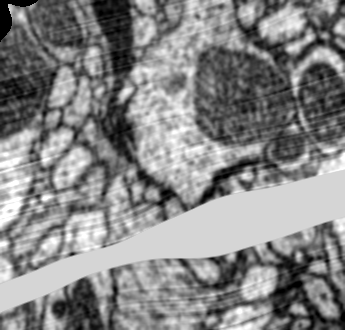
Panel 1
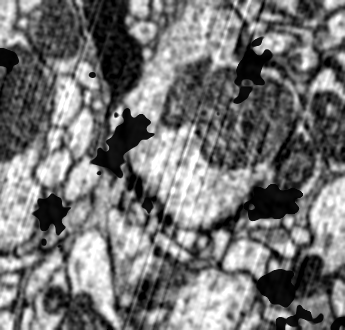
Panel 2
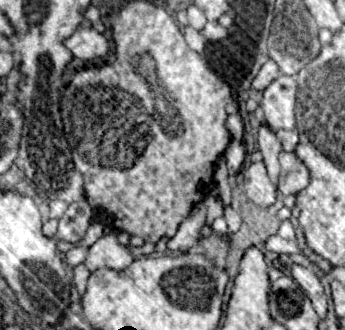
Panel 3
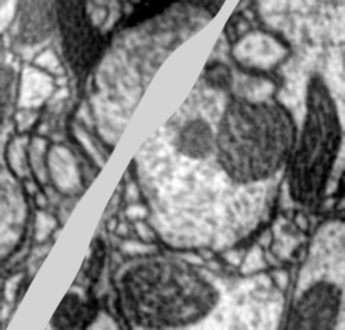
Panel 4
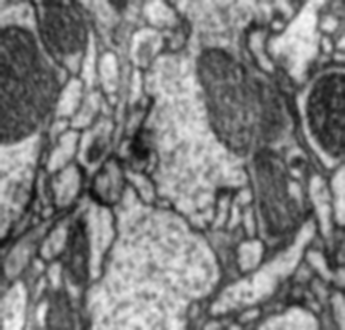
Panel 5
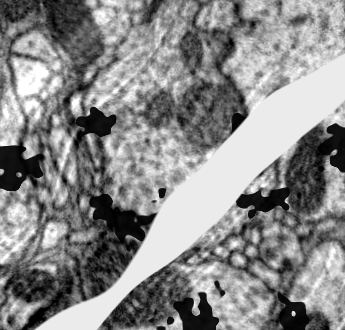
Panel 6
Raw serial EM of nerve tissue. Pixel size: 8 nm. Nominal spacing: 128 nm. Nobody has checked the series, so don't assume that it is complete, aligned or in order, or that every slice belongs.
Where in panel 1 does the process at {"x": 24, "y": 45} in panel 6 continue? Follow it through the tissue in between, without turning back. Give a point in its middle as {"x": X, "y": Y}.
{"x": 93, "y": 64}

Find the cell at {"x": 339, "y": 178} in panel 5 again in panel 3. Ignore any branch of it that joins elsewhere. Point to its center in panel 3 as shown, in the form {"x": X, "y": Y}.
{"x": 28, "y": 261}

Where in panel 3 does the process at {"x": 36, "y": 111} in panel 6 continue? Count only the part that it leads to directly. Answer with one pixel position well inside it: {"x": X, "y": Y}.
{"x": 287, "y": 139}

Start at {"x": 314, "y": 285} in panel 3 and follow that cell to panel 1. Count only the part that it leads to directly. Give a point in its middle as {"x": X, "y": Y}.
{"x": 51, "y": 244}

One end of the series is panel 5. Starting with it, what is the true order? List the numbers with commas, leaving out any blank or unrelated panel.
5, 1, 2, 3, 4, 6

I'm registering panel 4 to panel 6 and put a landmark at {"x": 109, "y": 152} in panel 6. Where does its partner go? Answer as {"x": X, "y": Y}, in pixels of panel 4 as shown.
{"x": 138, "y": 182}

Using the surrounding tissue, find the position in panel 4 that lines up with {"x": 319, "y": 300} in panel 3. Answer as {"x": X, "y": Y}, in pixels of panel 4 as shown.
{"x": 11, "y": 291}

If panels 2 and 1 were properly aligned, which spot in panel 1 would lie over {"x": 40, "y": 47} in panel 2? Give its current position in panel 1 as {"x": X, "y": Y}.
{"x": 35, "y": 35}

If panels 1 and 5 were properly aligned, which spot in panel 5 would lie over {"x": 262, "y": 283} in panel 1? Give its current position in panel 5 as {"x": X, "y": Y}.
{"x": 252, "y": 257}

